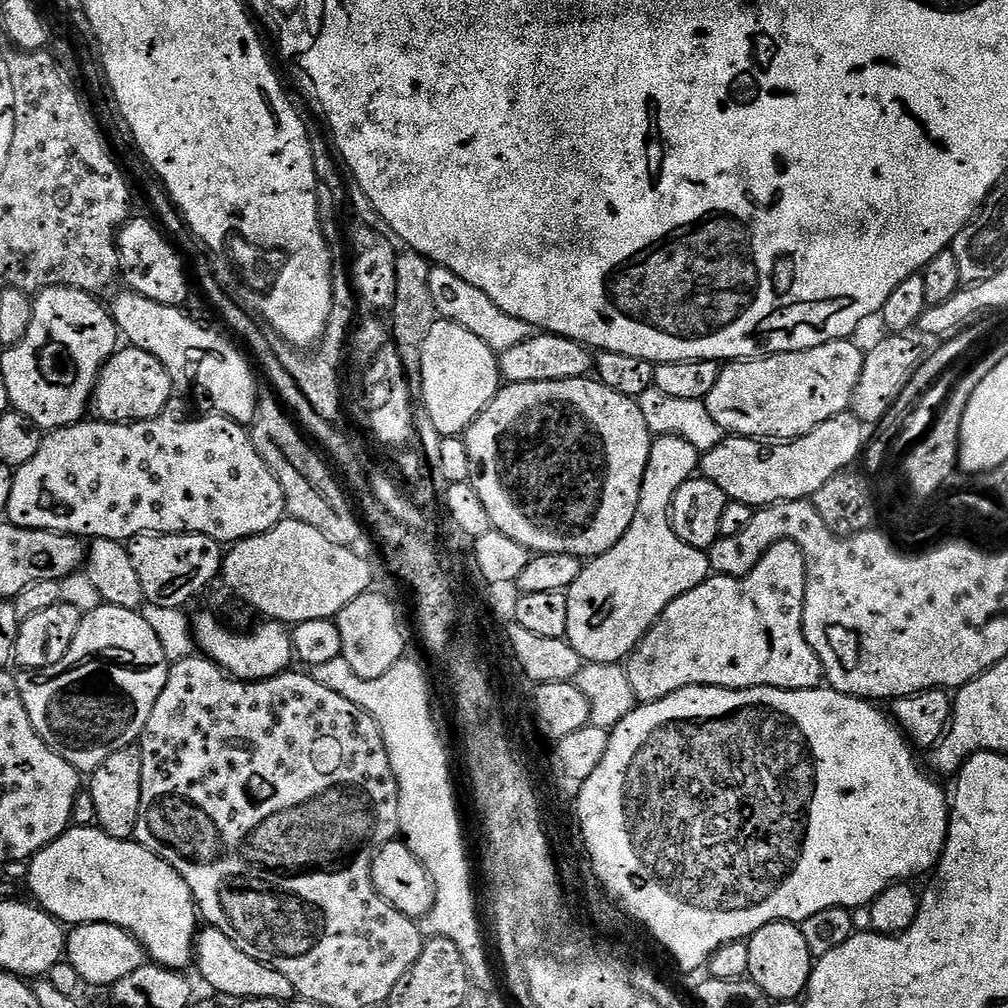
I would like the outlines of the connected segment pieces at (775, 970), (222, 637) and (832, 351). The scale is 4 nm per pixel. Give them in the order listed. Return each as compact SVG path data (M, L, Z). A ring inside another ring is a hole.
M779 920L767 924L748 937L746 943L750 950L747 979L754 981L768 995L769 1001L799 1001L807 993L814 958L810 954L810 946L806 946L806 938L802 938L799 923Z
M200 612L192 620L192 636L203 655L223 668L233 680L265 680L280 676L294 664L292 633L279 622L260 622L247 636L244 632L231 632L212 612Z
M855 339L847 340L831 340L822 346L814 346L808 348L805 352L778 352L763 358L753 358L750 360L737 360L729 363L727 366L721 367L720 377L718 378L718 386L714 386L714 390L710 390L707 398L708 409L714 418L714 422L718 422L718 426L725 432L734 436L754 436L769 442L779 442L782 440L797 440L800 436L805 436L813 432L822 422L826 422L831 416L837 416L843 412L849 411L852 406L852 395L858 386L858 380L862 378L864 360L866 357L865 349L856 345Z

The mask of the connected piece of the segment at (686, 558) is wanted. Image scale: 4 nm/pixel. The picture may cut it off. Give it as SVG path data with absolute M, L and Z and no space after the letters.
M660 434L653 439L634 522L630 522L626 534L610 550L585 563L578 582L567 590L570 618L566 639L578 650L581 661L589 664L627 661L662 610L674 598L708 579L707 551L682 542L672 525L674 494L678 494L678 486L697 475L701 459L702 453L690 446L686 438Z

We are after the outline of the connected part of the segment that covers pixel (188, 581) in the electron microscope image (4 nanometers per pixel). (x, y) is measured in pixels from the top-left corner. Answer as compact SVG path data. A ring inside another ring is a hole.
M145 532L127 541L127 546L142 581L145 601L163 608L188 606L215 576L221 575L225 558L220 541L197 532Z

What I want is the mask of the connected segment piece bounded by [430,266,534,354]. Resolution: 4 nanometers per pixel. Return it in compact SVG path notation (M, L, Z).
M433 267L430 276L430 292L433 294L437 317L454 322L477 338L482 338L486 346L499 354L514 346L522 346L533 334L534 330L522 318L514 318L499 308L486 293L478 290L478 286L470 286L466 278L454 274L449 268Z

